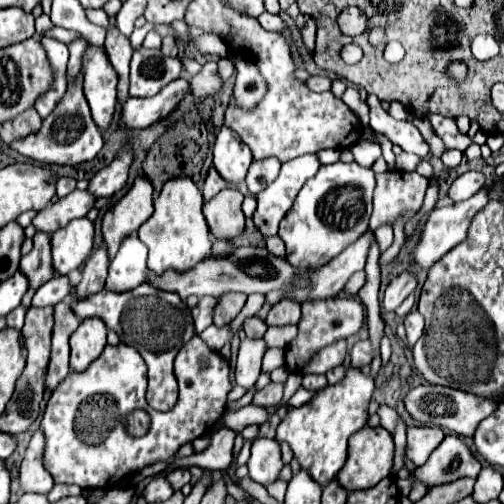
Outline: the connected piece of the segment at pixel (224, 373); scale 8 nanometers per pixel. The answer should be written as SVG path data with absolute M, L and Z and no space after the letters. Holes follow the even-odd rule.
M194 335L176 355L174 375L178 379L180 395L178 395L176 405L170 411L162 413L162 411L154 411L146 403L146 385L148 385L146 365L140 353L132 349L130 345L124 345L124 343L116 347L106 345L102 351L102 357L92 361L92 365L84 373L70 371L68 377L60 381L60 385L52 391L46 403L44 417L42 417L42 431L46 435L44 467L54 477L54 483L72 483L72 485L80 485L82 489L84 487L86 489L116 487L120 481L124 481L132 473L148 465L154 465L158 461L172 459L182 445L192 443L196 437L208 433L222 419L226 411L226 395L232 389L228 361L220 353L210 351L204 345L204 341L200 341L200 337ZM136 407L146 407L146 413L150 415L150 429L142 437L132 437L124 429L124 417L130 415Z

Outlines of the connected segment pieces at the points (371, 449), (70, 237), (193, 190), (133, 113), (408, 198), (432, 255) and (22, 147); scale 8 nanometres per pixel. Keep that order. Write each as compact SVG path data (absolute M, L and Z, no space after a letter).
M364 427L358 433L352 435L352 441L348 443L348 461L344 463L344 469L336 475L336 481L340 481L342 489L360 491L378 485L384 477L390 475L394 463L394 441L390 433L384 427Z
M84 217L70 221L66 227L52 233L52 265L60 275L78 269L90 255L94 245L94 223Z
M176 177L162 187L154 199L152 217L138 229L140 241L148 247L148 269L152 273L160 275L168 269L188 271L198 263L210 259L208 253L212 253L212 237L202 215L202 205L202 193L190 177Z
M180 77L168 83L164 89L160 89L156 97L130 97L122 109L122 119L126 121L128 129L146 129L158 123L160 119L166 119L172 111L176 111L188 89L190 83L184 77Z
M394 169L377 174L370 229L378 229L384 223L394 225L394 221L406 211L416 213L422 207L426 189L428 179L418 173L404 173Z
M488 187L480 189L480 193L476 193L476 197L462 201L462 203L454 203L454 205L434 209L422 229L420 241L414 249L414 261L418 267L422 269L430 269L442 255L446 255L452 247L456 247L460 241L464 241L464 237L468 235L468 225L472 223L472 217L486 207L486 203L490 201L488 197Z
M82 71L74 79L74 83L68 83L68 89L64 97L60 99L60 105L42 121L42 127L38 133L32 133L28 137L22 137L20 141L12 141L10 149L18 151L24 157L36 159L40 163L58 163L58 165L78 165L84 161L92 161L98 151L102 149L102 133L92 121L88 101L82 93Z

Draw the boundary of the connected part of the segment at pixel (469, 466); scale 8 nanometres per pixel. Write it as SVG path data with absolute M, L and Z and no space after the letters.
M444 437L442 445L434 449L430 459L418 467L408 479L398 479L398 487L402 495L410 493L414 479L422 481L424 485L442 485L456 481L460 477L478 477L482 465L468 449L468 445L460 437Z

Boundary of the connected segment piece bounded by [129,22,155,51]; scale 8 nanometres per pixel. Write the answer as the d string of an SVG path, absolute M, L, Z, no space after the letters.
M146 22L141 28L135 28L129 37L130 44L134 51L140 49L147 33L155 28L155 24Z

